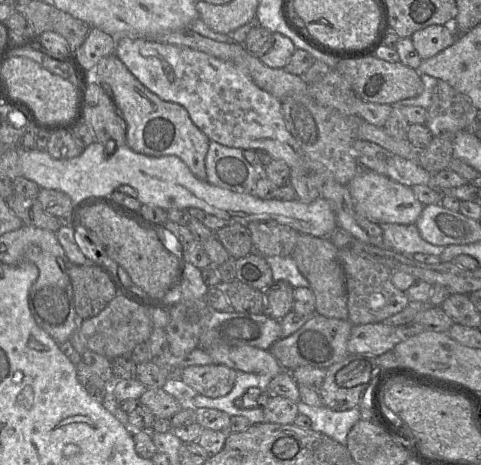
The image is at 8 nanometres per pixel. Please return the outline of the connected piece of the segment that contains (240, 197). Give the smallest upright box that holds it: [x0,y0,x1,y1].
[18,141,337,238]

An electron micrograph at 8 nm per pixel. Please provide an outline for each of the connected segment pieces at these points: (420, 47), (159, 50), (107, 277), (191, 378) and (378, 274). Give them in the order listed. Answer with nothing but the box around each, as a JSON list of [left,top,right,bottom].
[[410,25,464,60],[114,39,301,167],[68,264,121,320],[180,365,236,398],[340,250,410,325]]

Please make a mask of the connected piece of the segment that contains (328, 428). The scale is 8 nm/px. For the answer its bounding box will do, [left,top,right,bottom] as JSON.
[297,401,361,445]

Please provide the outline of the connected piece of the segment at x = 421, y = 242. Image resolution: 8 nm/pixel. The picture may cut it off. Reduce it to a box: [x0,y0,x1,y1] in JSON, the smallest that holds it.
[382,224,442,256]

